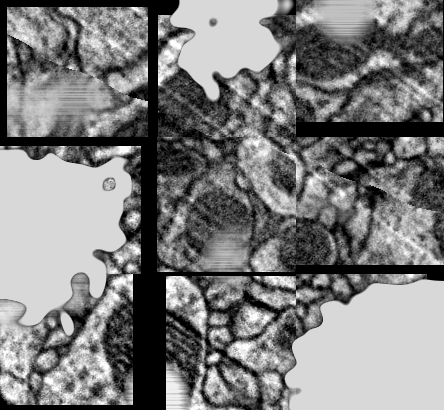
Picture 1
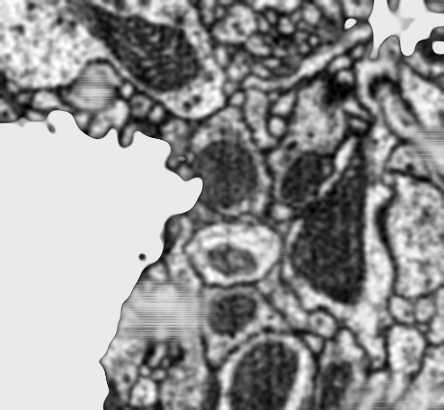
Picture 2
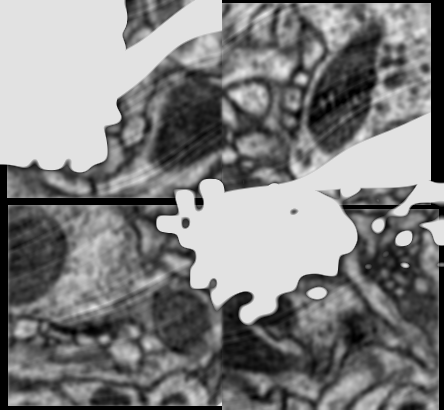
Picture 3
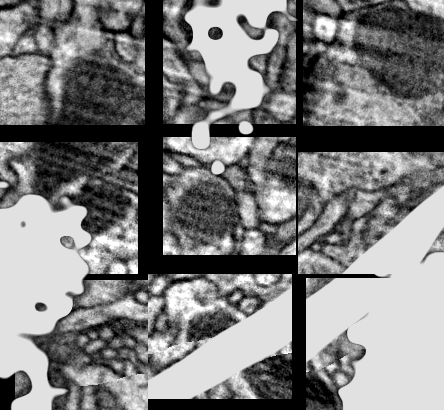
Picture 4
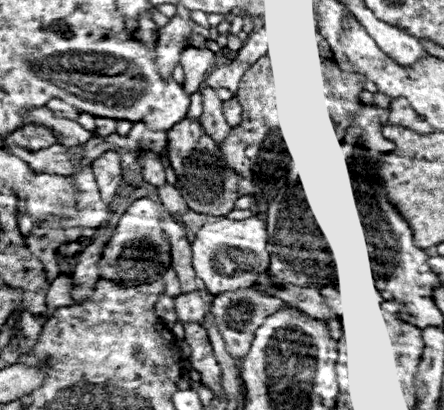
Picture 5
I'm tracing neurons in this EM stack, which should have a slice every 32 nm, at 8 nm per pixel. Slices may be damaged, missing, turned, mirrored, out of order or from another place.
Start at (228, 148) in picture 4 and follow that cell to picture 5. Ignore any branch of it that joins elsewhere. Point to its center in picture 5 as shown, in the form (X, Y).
(224, 256)

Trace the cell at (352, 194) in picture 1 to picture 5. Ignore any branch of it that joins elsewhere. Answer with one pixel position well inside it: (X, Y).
(189, 306)

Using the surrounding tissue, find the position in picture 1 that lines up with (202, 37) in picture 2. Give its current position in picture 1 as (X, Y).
(94, 318)

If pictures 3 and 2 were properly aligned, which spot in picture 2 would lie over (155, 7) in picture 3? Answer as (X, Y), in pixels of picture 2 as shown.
(239, 276)

